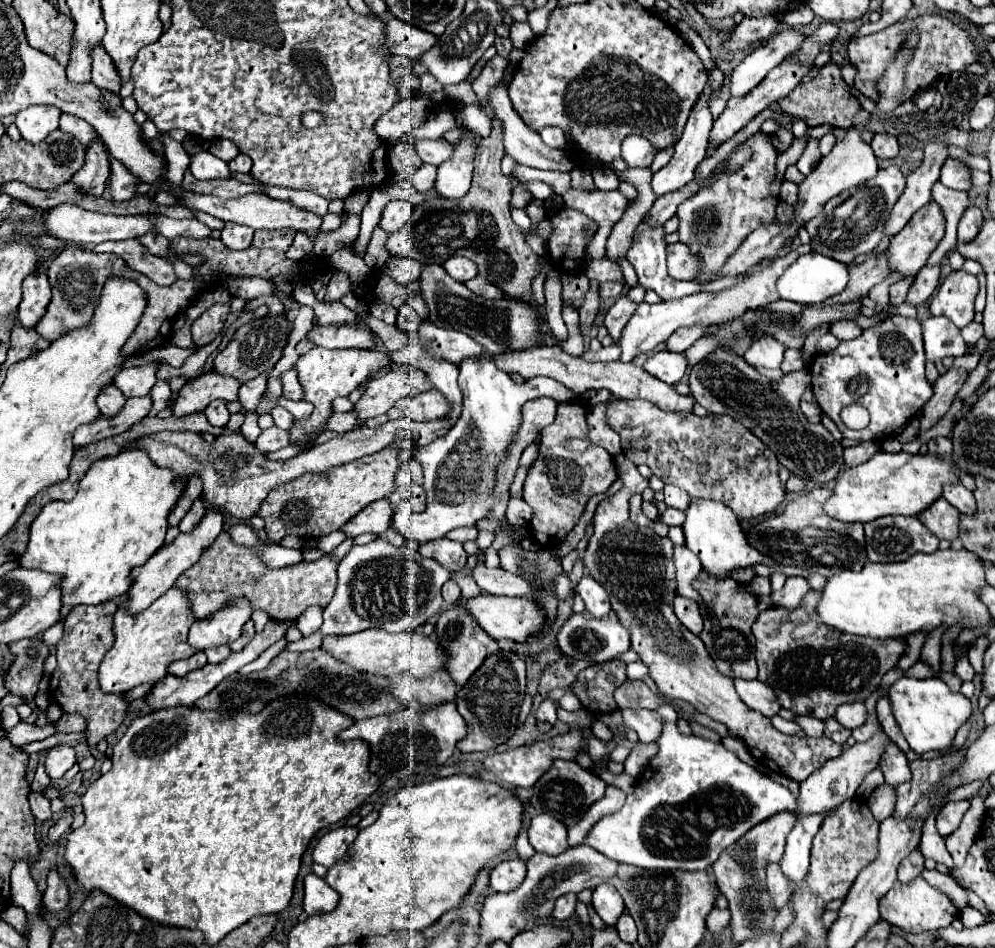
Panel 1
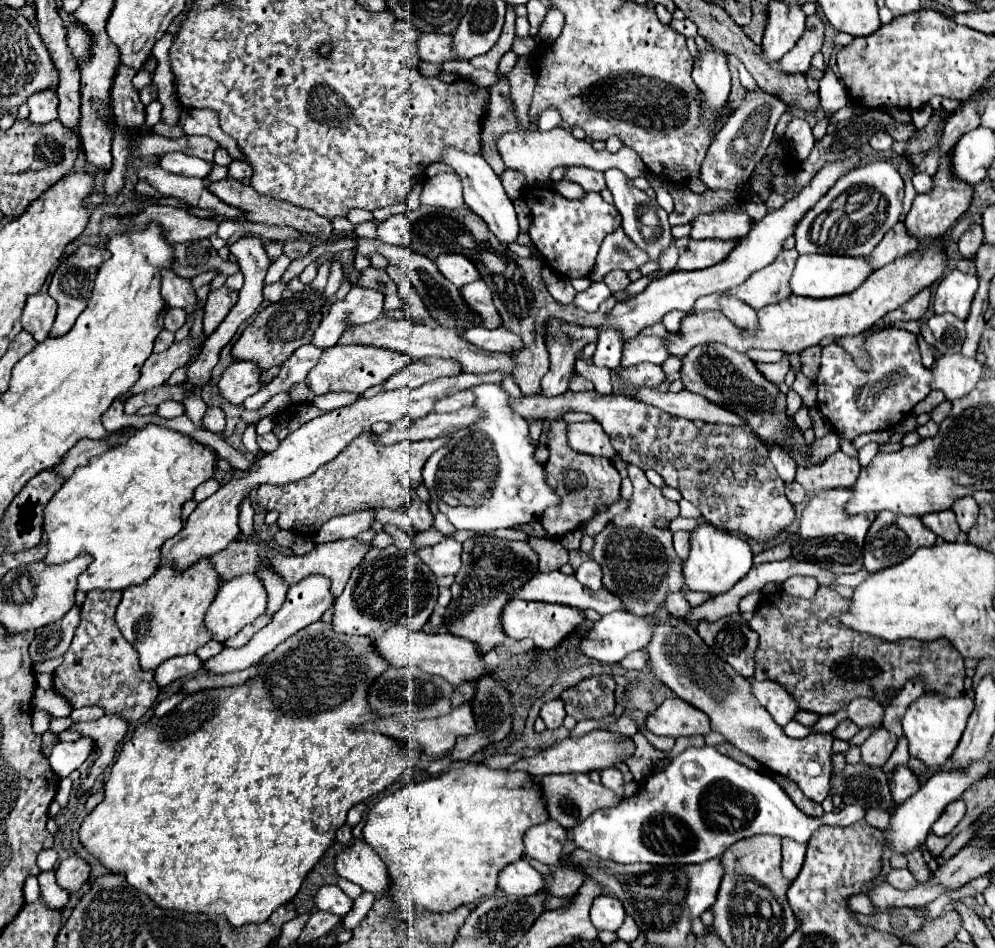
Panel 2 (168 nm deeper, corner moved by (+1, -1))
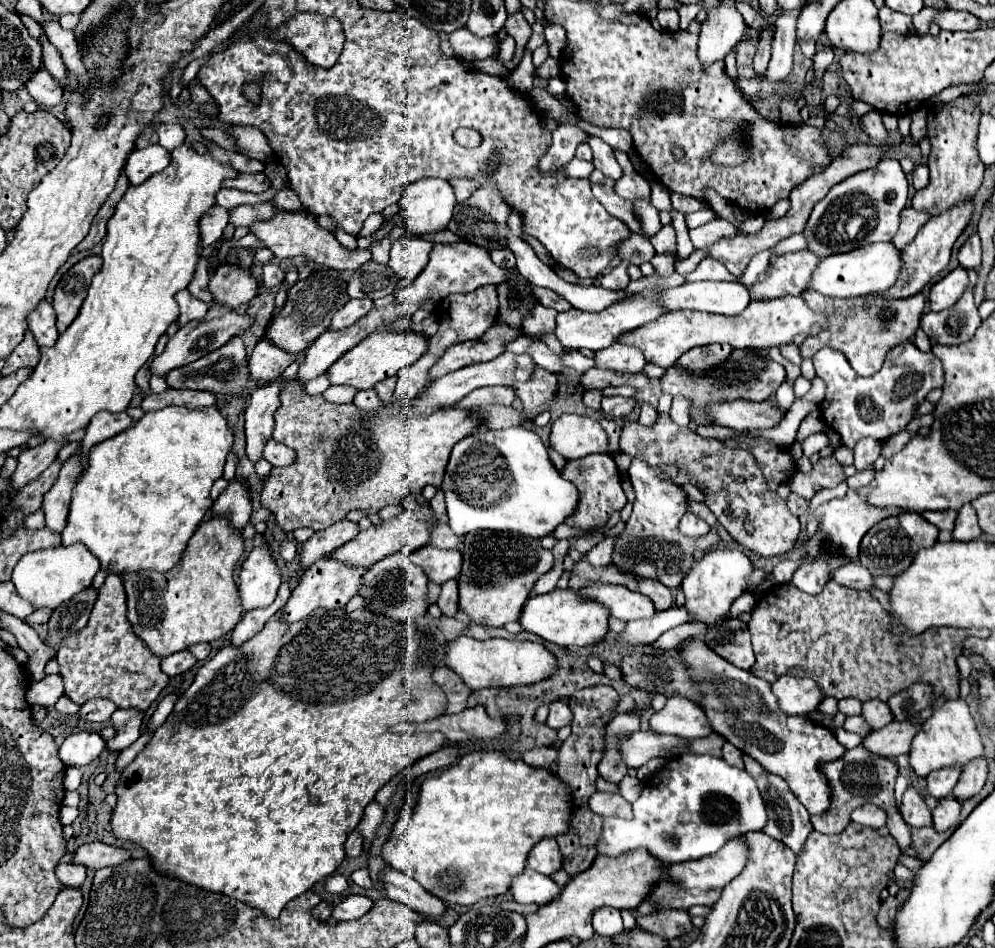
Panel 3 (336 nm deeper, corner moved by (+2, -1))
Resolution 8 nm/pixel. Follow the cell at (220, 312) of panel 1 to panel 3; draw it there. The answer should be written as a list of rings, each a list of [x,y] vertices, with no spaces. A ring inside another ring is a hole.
[[[222,264],[218,268],[218,272],[210,278],[210,286],[208,288],[210,288],[216,304],[226,304],[228,308],[238,308],[238,310],[244,304],[248,304],[258,294],[258,284],[250,276],[250,272],[248,270],[240,270],[238,266],[230,266],[230,264]]]

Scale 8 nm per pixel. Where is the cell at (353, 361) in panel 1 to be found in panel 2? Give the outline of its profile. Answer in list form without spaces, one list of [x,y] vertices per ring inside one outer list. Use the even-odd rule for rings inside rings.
[[[331,346],[323,352],[323,360],[309,372],[307,384],[315,394],[325,394],[325,392],[353,392],[353,394],[363,394],[367,388],[375,384],[383,384],[389,376],[399,372],[411,358],[403,352],[391,352],[385,348],[375,348],[375,346]]]

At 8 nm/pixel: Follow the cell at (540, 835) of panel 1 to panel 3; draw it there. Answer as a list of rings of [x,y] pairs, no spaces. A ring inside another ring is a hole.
[[[554,838],[540,840],[528,854],[528,866],[544,876],[550,876],[562,868],[562,854]]]

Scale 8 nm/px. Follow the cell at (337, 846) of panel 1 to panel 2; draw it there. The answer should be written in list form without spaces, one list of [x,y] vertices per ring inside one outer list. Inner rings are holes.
[[[355,840],[353,846],[337,856],[335,868],[341,878],[347,878],[349,882],[359,884],[363,890],[377,896],[387,894],[391,888],[387,866],[377,856],[377,852],[361,840]]]

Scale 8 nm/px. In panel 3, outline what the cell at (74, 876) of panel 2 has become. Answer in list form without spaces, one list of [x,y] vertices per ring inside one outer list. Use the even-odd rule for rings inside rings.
[[[92,842],[92,844],[84,844],[74,852],[74,864],[78,866],[86,866],[86,868],[108,868],[108,866],[116,866],[124,860],[128,860],[130,854],[126,850],[120,850],[116,846],[108,846],[102,842]]]

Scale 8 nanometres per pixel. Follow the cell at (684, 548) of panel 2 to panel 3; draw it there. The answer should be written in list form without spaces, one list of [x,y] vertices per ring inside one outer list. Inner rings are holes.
[[[684,514],[684,518],[680,520],[680,532],[690,538],[702,538],[710,532],[710,526],[694,514]]]

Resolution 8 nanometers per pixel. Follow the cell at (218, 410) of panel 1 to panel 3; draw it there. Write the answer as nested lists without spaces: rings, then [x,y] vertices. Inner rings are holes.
[[[166,406],[162,410],[146,412],[142,420],[134,422],[122,434],[90,448],[88,468],[72,490],[66,530],[60,534],[62,544],[86,544],[100,560],[100,570],[108,574],[122,576],[124,572],[140,570],[168,572],[180,560],[186,542],[212,506],[210,488],[222,476],[232,442],[234,438],[226,426],[226,418],[214,406],[194,410],[184,406]]]

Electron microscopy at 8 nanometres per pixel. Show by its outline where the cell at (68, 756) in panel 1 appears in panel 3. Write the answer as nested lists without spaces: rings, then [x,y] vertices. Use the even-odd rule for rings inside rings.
[[[76,732],[62,742],[58,756],[68,768],[84,766],[84,764],[90,764],[94,758],[98,758],[98,754],[104,748],[106,748],[106,742],[98,732]]]

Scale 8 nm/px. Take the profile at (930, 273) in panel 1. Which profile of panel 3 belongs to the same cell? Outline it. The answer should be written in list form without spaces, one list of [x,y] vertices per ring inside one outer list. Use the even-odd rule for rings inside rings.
[[[810,288],[804,290],[802,296],[812,310],[824,310],[830,314],[830,324],[816,336],[808,336],[802,342],[800,346],[802,358],[812,358],[820,348],[830,346],[844,352],[850,366],[860,376],[874,376],[880,370],[884,356],[892,346],[914,340],[926,304],[924,294],[916,294],[902,300],[872,300],[870,304],[864,304],[860,298],[852,298],[852,300],[828,298]]]

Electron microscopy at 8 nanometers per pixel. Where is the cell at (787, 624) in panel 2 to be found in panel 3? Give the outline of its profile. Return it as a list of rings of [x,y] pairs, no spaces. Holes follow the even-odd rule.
[[[828,582],[820,594],[810,596],[792,584],[772,586],[762,592],[748,622],[756,654],[752,674],[766,682],[774,682],[784,674],[812,678],[824,698],[832,696],[836,700],[858,698],[866,702],[878,698],[888,702],[890,696],[918,682],[932,686],[934,700],[930,706],[942,696],[956,700],[960,692],[956,660],[962,654],[966,636],[976,632],[948,628],[940,630],[940,634],[928,630],[916,638],[892,636],[878,622],[884,616],[884,608],[868,590],[852,590]]]

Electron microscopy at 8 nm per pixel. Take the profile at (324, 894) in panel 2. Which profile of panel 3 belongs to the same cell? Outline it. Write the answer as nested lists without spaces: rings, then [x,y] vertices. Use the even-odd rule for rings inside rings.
[[[352,894],[352,896],[346,896],[340,904],[336,904],[332,908],[332,918],[336,918],[338,922],[356,920],[356,918],[362,918],[370,908],[372,908],[372,900],[370,898]]]

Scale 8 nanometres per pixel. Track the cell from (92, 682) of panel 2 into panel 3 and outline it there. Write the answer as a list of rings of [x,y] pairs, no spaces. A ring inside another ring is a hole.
[[[108,576],[98,590],[98,598],[90,612],[86,628],[66,638],[56,652],[64,694],[78,706],[92,698],[108,698],[118,708],[148,710],[168,684],[168,676],[160,670],[160,658],[152,654],[142,640],[136,638],[126,620],[126,594],[120,576]]]

